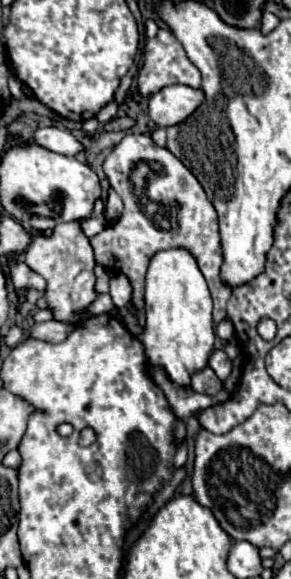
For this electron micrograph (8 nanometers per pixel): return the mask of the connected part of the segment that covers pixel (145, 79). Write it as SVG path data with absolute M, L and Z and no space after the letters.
M159 30L157 36L151 38L145 46L143 66L141 66L139 76L137 76L137 92L143 98L147 98L147 96L159 92L165 86L171 86L171 84L187 84L187 86L199 88L201 86L201 74L195 68L195 64L187 58L187 54L185 54L183 46L177 42L177 38L167 30Z

